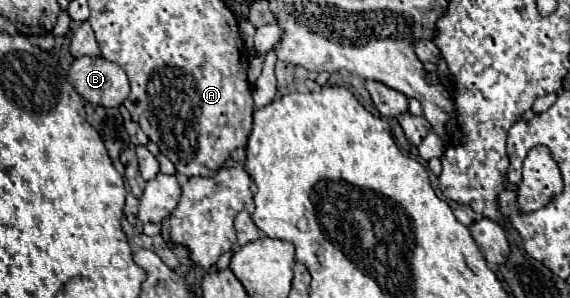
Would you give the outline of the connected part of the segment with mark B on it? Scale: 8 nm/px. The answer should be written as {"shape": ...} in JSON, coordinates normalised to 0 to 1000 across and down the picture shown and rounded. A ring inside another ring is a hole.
{"shape":[[[135,191],[121,232],[121,272],[160,352],[209,359],[226,319],[219,238],[181,191]]]}

